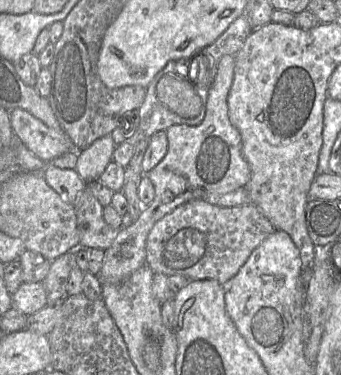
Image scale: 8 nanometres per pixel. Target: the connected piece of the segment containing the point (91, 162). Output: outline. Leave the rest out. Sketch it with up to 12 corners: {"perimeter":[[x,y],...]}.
{"perimeter":[[111,135],[78,150],[75,170],[87,184],[113,160]]}

